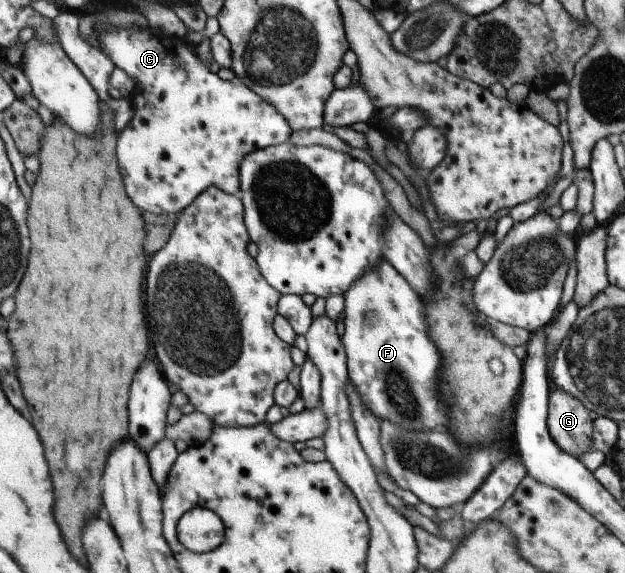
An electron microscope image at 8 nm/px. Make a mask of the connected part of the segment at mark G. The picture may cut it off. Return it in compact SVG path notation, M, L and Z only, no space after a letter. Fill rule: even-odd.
M551 386L547 407L548 435L560 451L574 459L592 451L592 420L579 399Z

